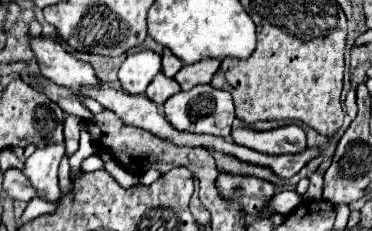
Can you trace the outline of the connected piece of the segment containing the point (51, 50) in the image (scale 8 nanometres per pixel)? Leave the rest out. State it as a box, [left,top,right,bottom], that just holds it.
[30,38,100,90]

